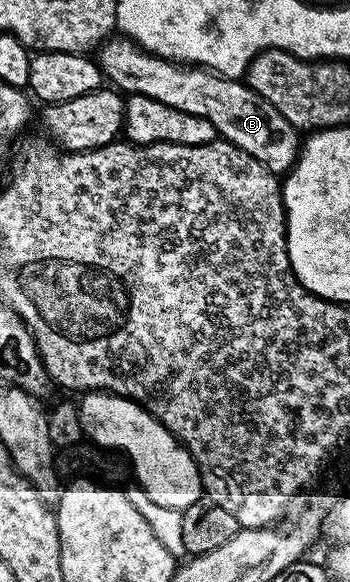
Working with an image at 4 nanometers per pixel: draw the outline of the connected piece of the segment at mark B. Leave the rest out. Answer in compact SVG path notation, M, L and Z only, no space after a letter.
M121 34L107 39L97 49L96 63L102 69L103 77L123 93L156 98L156 102L184 110L184 114L208 118L221 139L244 150L244 154L252 154L256 162L272 173L285 174L298 160L299 129L294 128L292 122L288 122L288 118L284 118L284 114L272 106L272 102L256 94L256 90L249 88L241 79L229 80L227 76L219 76L217 72L205 68L154 56Z

